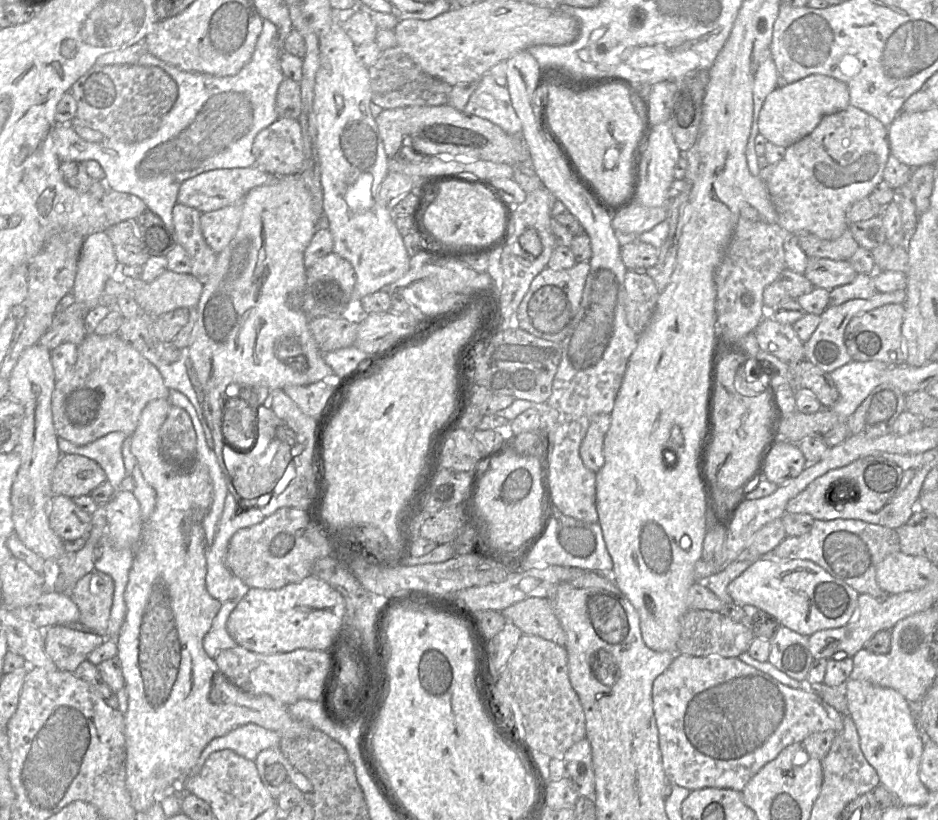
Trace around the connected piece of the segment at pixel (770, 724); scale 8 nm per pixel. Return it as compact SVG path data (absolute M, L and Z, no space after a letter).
M676 653L672 663L652 686L653 711L667 782L690 791L725 788L742 792L749 780L785 747L801 743L816 732L841 731L843 714L824 702L813 687L788 687L767 673L743 663L739 657L695 657Z

